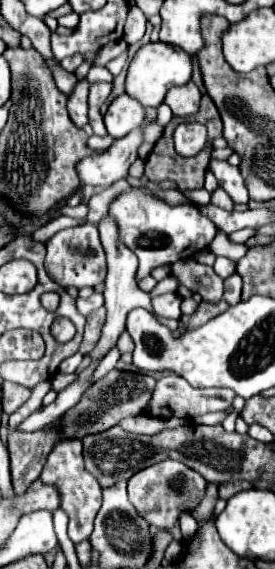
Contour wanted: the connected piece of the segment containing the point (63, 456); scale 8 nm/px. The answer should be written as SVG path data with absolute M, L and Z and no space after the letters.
M60 439L40 473L40 481L46 485L54 485L60 495L60 509L68 515L68 537L74 543L80 543L90 537L92 533L92 523L98 513L98 507L101 507L102 488L94 475L90 475L84 467L84 457L82 457L82 439Z

